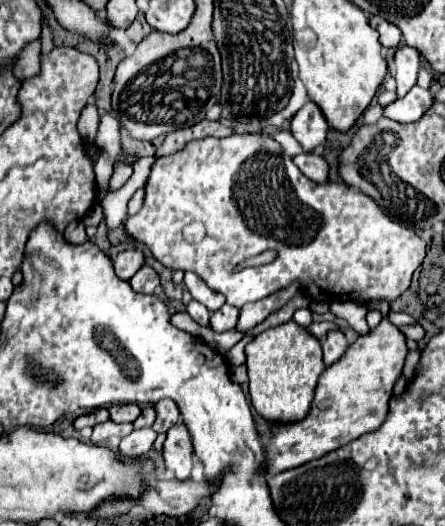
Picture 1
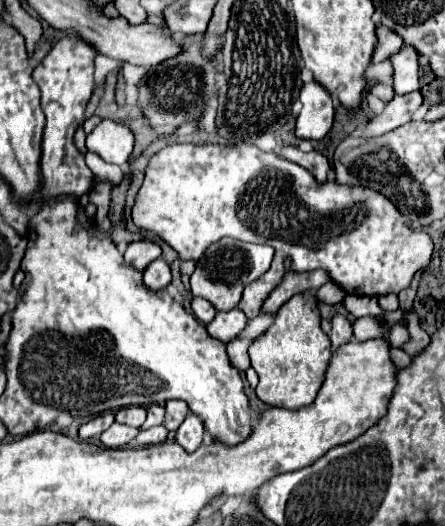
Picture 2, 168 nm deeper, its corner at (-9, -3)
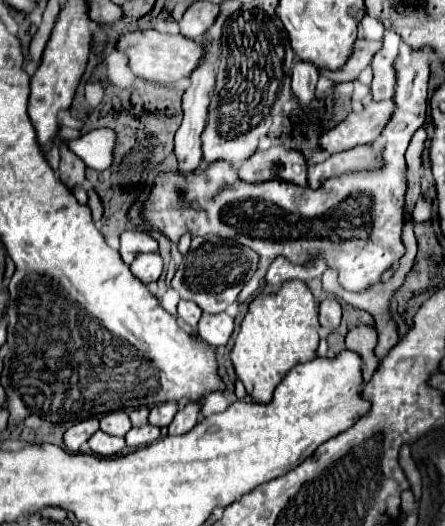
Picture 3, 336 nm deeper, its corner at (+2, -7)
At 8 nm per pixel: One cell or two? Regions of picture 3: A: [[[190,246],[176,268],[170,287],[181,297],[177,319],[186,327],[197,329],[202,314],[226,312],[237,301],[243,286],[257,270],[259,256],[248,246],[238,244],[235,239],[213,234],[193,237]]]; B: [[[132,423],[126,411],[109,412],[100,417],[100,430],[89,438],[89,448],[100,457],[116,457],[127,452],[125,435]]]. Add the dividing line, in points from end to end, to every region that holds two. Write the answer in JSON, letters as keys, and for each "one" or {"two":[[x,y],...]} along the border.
{"A":{"two":[[181,299],[194,301],[204,312]]},"B":{"two":[[100,429],[111,435],[123,437]]}}

